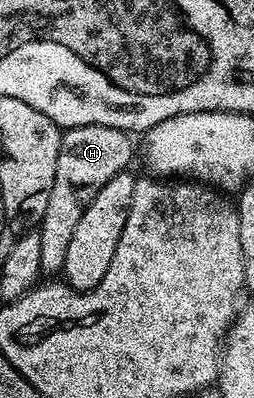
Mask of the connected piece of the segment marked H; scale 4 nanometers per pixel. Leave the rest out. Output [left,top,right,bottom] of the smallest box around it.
[36,126,136,273]

